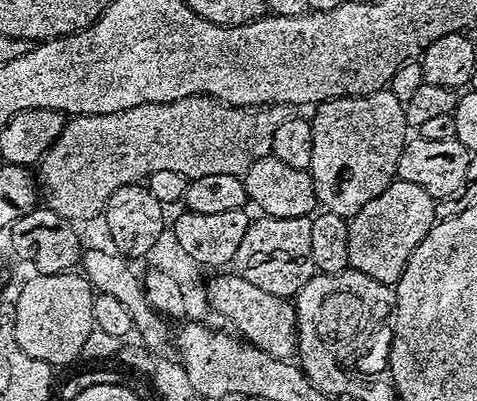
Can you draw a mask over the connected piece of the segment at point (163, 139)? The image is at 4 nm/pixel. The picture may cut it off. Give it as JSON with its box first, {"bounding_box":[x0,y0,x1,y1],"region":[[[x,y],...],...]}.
{"bounding_box":[40,97,287,223],"region":[[[189,97],[172,103],[137,105],[128,111],[108,115],[70,117],[62,128],[58,142],[40,162],[45,204],[67,221],[79,223],[92,220],[97,213],[99,216],[105,210],[108,199],[112,199],[120,187],[145,182],[156,171],[180,171],[180,175],[188,179],[204,175],[242,177],[248,167],[256,163],[256,159],[271,156],[272,135],[276,135],[276,127],[280,127],[287,116],[287,110],[282,107],[236,109],[212,97]]]}

